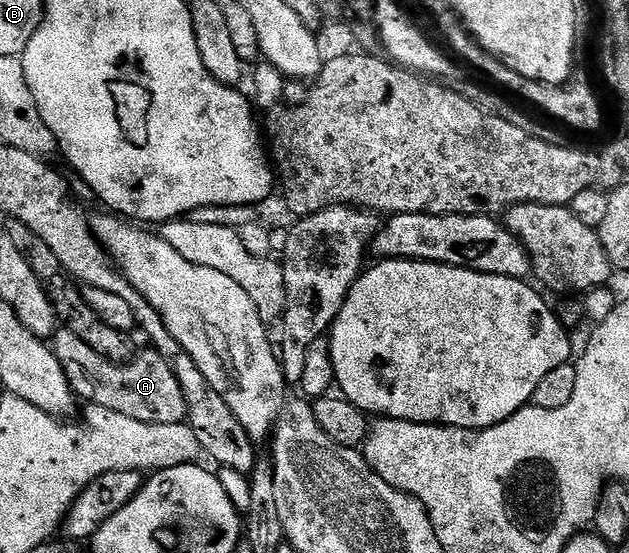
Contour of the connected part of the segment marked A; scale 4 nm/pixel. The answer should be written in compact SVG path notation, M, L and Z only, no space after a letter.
M61 327L51 338L53 354L59 359L69 380L69 387L78 398L89 405L107 407L107 411L119 411L127 419L139 419L139 423L152 425L180 425L186 420L187 406L183 387L175 375L173 365L152 347L145 347L124 363L118 363L99 355L70 329Z

